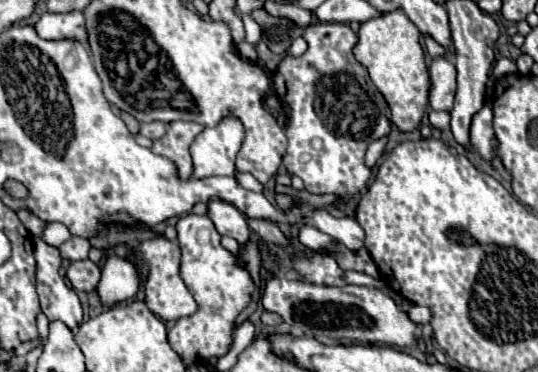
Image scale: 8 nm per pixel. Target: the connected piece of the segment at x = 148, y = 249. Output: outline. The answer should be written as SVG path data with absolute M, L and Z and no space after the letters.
M154 238L154 240L142 242L136 248L136 254L142 260L146 260L146 264L150 266L150 276L144 288L146 288L146 304L156 316L160 316L162 320L178 320L178 318L184 318L196 312L198 304L188 292L188 286L184 284L180 276L180 246L178 244L166 238Z

